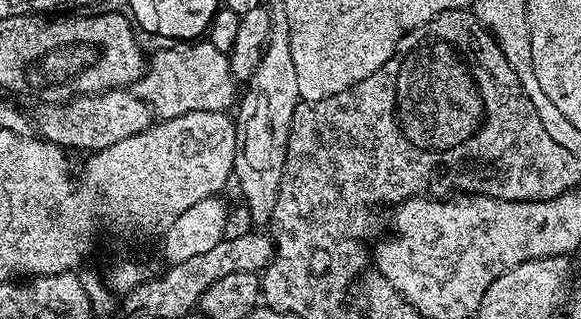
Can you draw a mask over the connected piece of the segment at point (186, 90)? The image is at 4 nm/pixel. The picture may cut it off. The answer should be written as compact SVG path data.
M188 41L183 45L164 45L156 56L147 60L143 75L134 84L134 93L142 102L148 104L160 119L173 119L182 113L191 111L228 111L237 102L237 76L232 74L229 56L223 51L214 49L207 41Z

